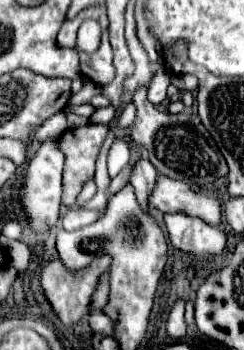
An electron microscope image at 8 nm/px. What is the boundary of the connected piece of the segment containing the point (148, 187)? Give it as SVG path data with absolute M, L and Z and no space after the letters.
M141 156L131 170L129 184L135 188L135 194L137 194L143 208L149 208L147 198L149 198L149 192L153 190L153 186L155 186L155 178L157 178L155 166L145 156Z

